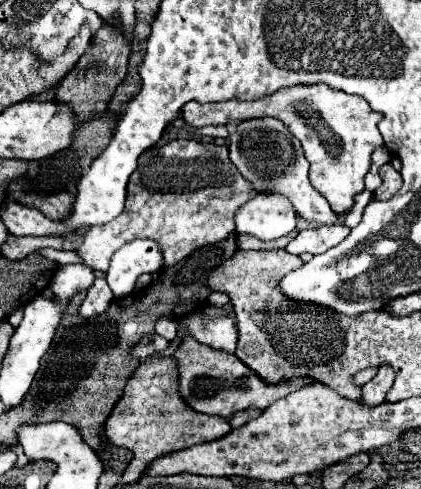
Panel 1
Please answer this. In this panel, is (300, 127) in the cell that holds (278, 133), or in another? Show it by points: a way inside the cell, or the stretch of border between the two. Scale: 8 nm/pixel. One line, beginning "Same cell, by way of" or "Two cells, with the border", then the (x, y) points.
Two cells, with the border (239, 123), (244, 120), (261, 117), (272, 117), (281, 120), (301, 142), (306, 160), (309, 162), (310, 181)

